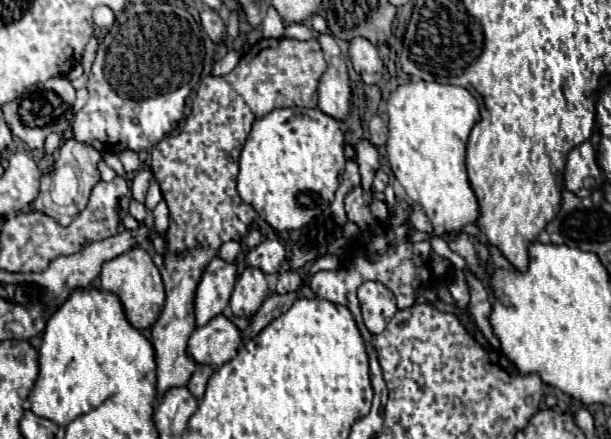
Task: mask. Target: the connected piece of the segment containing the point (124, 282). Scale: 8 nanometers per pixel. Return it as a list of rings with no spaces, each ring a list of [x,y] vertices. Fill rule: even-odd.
[[[134,247],[126,253],[106,261],[102,265],[100,285],[102,285],[104,291],[110,291],[110,293],[118,295],[118,299],[124,307],[126,319],[130,319],[130,325],[136,327],[136,329],[152,327],[154,321],[158,319],[162,307],[164,307],[164,285],[162,285],[160,271],[154,265],[148,251],[144,251],[142,247]]]

